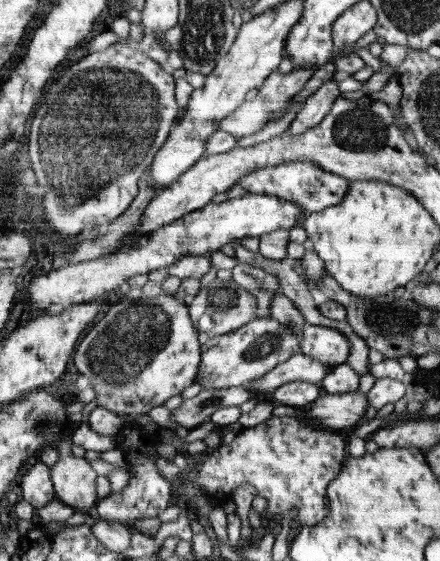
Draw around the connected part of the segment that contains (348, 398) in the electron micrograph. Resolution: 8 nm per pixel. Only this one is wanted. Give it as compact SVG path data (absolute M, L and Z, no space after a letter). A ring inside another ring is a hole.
M360 389L337 395L323 393L305 410L306 418L319 429L347 431L366 416L368 400Z

